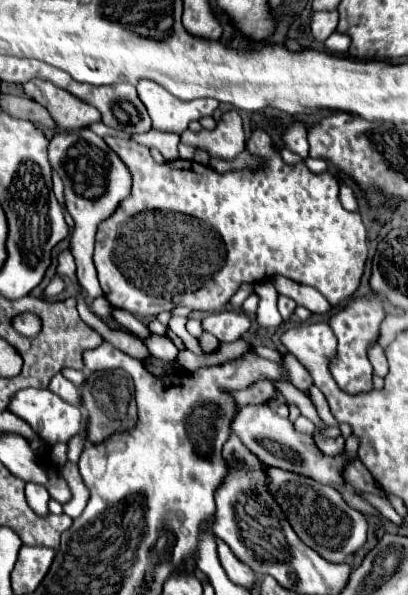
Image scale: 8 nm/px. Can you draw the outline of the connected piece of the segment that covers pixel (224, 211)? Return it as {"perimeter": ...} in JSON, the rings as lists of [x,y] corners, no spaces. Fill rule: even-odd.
{"perimeter":[[[253,132],[253,136],[247,140],[247,148],[249,152],[261,156],[267,160],[265,168],[263,170],[257,170],[257,172],[249,172],[249,170],[241,170],[241,172],[227,172],[227,174],[217,174],[213,172],[209,166],[203,166],[203,164],[195,164],[193,160],[171,160],[171,162],[163,162],[163,164],[157,164],[151,154],[149,154],[149,148],[133,142],[133,140],[127,140],[127,138],[113,138],[113,136],[105,136],[105,144],[121,158],[121,162],[129,168],[131,176],[133,176],[133,188],[131,188],[131,196],[127,196],[119,208],[99,224],[99,230],[97,230],[97,240],[95,240],[95,256],[93,256],[93,262],[95,262],[95,268],[97,268],[97,276],[99,276],[99,282],[101,282],[101,288],[103,288],[103,294],[107,298],[107,302],[113,306],[113,308],[123,308],[135,316],[141,316],[141,318],[151,318],[151,316],[157,316],[161,312],[161,306],[159,304],[165,304],[163,308],[173,308],[175,306],[175,296],[179,294],[181,300],[185,302],[185,306],[189,310],[203,310],[203,312],[219,312],[219,310],[225,310],[231,296],[239,290],[239,286],[243,282],[261,282],[261,280],[267,280],[275,274],[281,274],[281,276],[287,276],[299,284],[307,284],[307,286],[313,286],[315,290],[319,290],[331,306],[337,306],[345,300],[349,300],[355,290],[359,288],[359,280],[361,280],[361,274],[363,274],[363,266],[365,266],[365,260],[367,260],[367,232],[365,232],[365,226],[361,222],[361,216],[357,212],[347,212],[341,202],[339,202],[339,182],[337,178],[331,174],[331,172],[325,172],[325,174],[313,174],[303,162],[295,164],[295,166],[289,166],[285,164],[277,150],[273,148],[271,144],[271,138],[265,134],[265,132]],[[219,238],[223,240],[223,246],[225,246],[225,256],[219,256]]]}

